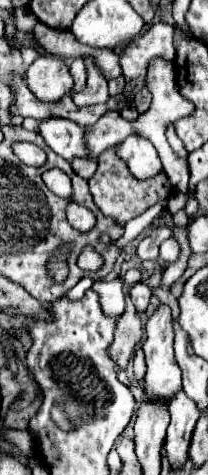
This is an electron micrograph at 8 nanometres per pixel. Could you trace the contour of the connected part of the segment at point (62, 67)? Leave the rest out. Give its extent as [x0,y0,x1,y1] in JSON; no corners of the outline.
[26,52,72,102]

